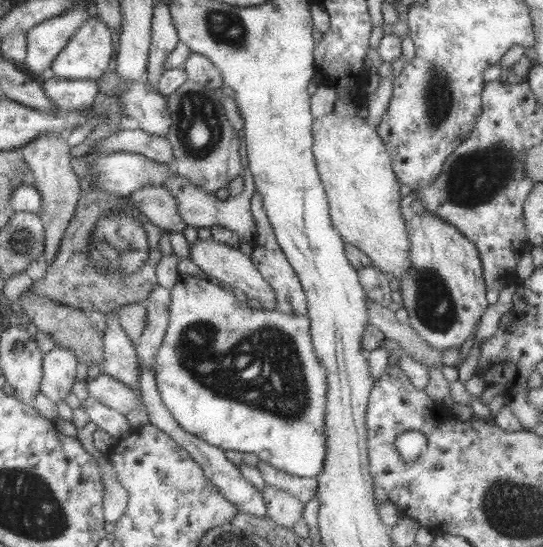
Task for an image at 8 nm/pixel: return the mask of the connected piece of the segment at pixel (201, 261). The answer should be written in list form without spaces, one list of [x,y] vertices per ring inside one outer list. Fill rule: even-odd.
[[[209,238],[197,239],[195,241],[191,246],[191,257],[193,257],[192,260],[203,269],[207,276],[212,276],[217,280],[223,281],[223,283],[228,283],[235,289],[241,289],[248,298],[261,300],[261,304],[263,304],[263,309],[265,310],[277,310],[276,290],[271,287],[271,283],[259,271],[251,255],[245,255],[237,247]]]

